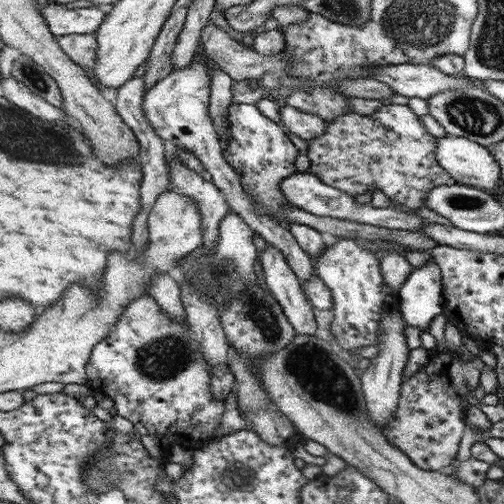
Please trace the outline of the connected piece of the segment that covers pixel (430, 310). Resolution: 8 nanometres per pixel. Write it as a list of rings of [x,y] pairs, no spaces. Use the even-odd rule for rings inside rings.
[[[435,261],[415,267],[409,279],[395,292],[398,299],[396,305],[407,320],[407,326],[416,327],[422,332],[428,330],[431,322],[446,308],[444,289],[442,271]]]

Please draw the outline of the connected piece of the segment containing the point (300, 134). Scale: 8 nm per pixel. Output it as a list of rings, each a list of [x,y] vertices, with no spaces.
[[[282,104],[280,108],[280,126],[286,127],[290,134],[307,142],[322,135],[328,129],[328,124],[330,123],[324,122],[320,116],[300,112],[292,106]]]

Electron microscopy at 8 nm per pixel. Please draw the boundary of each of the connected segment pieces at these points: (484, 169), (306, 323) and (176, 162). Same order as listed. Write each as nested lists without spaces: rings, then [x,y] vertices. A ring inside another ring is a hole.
[[[447,135],[439,139],[436,157],[456,183],[482,189],[494,196],[500,192],[501,167],[486,147]]]
[[[268,245],[265,251],[259,254],[259,260],[269,290],[283,307],[284,314],[295,327],[297,334],[314,335],[319,329],[314,319],[312,304],[283,251]]]
[[[167,156],[170,168],[170,181],[174,189],[187,197],[192,197],[199,206],[203,215],[204,249],[213,251],[218,240],[220,221],[229,212],[229,204],[224,198],[223,192],[214,186],[211,181],[205,181],[192,170],[188,170],[180,159]]]

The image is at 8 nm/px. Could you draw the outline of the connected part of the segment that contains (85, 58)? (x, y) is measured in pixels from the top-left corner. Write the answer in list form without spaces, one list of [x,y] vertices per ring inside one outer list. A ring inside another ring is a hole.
[[[67,34],[56,36],[62,49],[81,67],[92,71],[97,59],[96,34]]]

